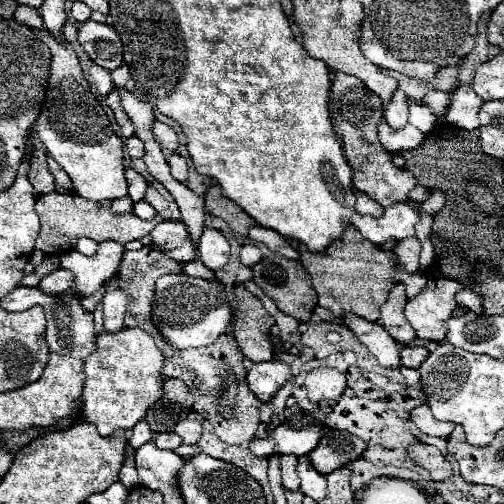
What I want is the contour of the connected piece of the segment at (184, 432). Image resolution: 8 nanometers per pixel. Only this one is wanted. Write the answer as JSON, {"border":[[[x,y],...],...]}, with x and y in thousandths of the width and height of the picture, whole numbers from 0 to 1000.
{"border":[[[377,831],[353,839],[345,855],[361,867],[361,879],[365,879],[365,883],[389,883],[393,871],[397,871],[397,863],[401,863],[397,839],[393,839],[393,835],[377,835]]]}

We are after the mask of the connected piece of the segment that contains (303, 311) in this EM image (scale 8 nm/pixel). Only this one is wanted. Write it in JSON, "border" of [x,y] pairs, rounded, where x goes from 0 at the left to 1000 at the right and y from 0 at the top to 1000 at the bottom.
{"border":[[[536,506],[536,510],[524,510],[516,514],[504,530],[500,530],[500,542],[504,542],[504,562],[532,585],[548,597],[552,613],[563,621],[563,625],[575,625],[591,637],[611,637],[619,629],[619,617],[623,609],[631,605],[631,593],[627,593],[627,577],[619,569],[619,558],[611,550],[611,538],[603,534],[603,526],[595,518],[575,518],[567,510],[556,510],[556,506]]]}

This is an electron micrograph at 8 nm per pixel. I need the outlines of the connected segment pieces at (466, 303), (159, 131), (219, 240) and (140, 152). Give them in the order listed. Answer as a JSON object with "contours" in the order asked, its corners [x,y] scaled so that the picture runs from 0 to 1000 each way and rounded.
{"contours":[[[[917,573],[913,581],[905,581],[905,601],[909,601],[913,609],[925,609],[929,617],[960,621],[960,613],[956,613],[956,593],[952,593],[948,581],[937,577],[937,573]]],[[[306,240],[306,248],[302,248],[302,264],[306,264],[310,280],[313,280],[321,292],[345,292],[345,296],[349,296],[353,284],[357,284],[349,260],[345,260],[341,252],[333,252],[329,244]]],[[[409,450],[397,470],[397,482],[393,482],[393,506],[397,506],[397,518],[413,534],[433,538],[452,522],[456,482],[448,478],[448,470],[433,454]]],[[[258,272],[250,276],[250,304],[262,312],[262,315],[278,315],[286,312],[286,288],[274,272]]]]}

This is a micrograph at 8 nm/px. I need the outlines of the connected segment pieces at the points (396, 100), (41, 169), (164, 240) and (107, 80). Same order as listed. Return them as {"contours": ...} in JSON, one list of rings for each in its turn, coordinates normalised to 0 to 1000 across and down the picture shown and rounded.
{"contours":[[[[794,177],[778,188],[778,200],[762,212],[762,236],[770,248],[786,256],[798,256],[802,248],[810,248],[810,196]]],[[[63,296],[56,355],[75,383],[103,383],[107,379],[107,355],[95,343],[95,327],[91,327],[91,300]]],[[[321,438],[302,454],[302,482],[317,490],[317,498],[353,522],[377,522],[389,514],[389,490],[357,438]]],[[[183,129],[179,133],[179,153],[183,153],[183,161],[187,161],[187,169],[190,169],[198,188],[214,188],[226,177],[222,153],[218,153],[218,145],[210,137],[202,137],[194,129]]]]}

